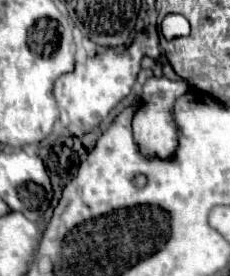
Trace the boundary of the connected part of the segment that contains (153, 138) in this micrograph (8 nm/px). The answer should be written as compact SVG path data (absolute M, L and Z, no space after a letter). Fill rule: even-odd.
M152 77L144 83L138 99L136 99L136 111L134 111L134 119L132 119L132 133L134 133L134 141L140 149L140 153L146 159L158 157L162 161L172 161L174 153L178 149L178 137L180 137L180 129L172 117L172 109L174 109L174 101L184 95L188 91L188 83L178 79L178 81L170 81L166 77ZM158 93L162 93L164 97L158 97Z

